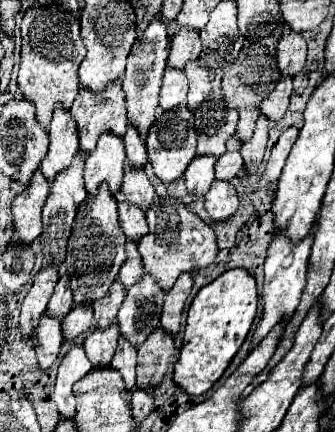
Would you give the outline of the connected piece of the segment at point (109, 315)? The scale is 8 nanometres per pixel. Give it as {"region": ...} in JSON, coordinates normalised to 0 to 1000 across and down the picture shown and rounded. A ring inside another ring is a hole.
{"region":[[[340,648],[334,667],[322,667],[322,685],[310,685],[310,694],[293,694],[281,704],[281,741],[293,759],[322,759],[346,741],[370,685],[376,685],[370,657],[358,657],[358,648]]]}

